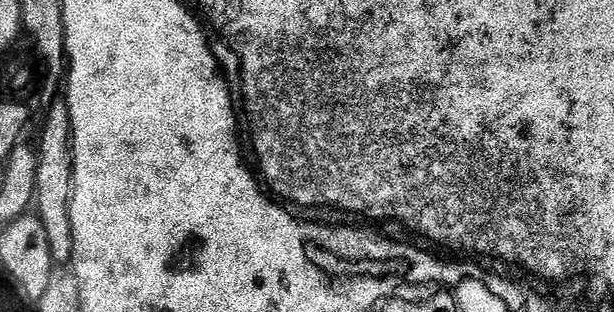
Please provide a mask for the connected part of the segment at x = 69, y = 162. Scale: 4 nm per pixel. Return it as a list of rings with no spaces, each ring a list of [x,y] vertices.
[[[59,97],[45,108],[42,136],[36,140],[38,168],[36,169],[36,214],[48,233],[48,249],[52,249],[55,264],[69,264],[74,258],[70,202],[74,196],[74,130],[65,98]]]

